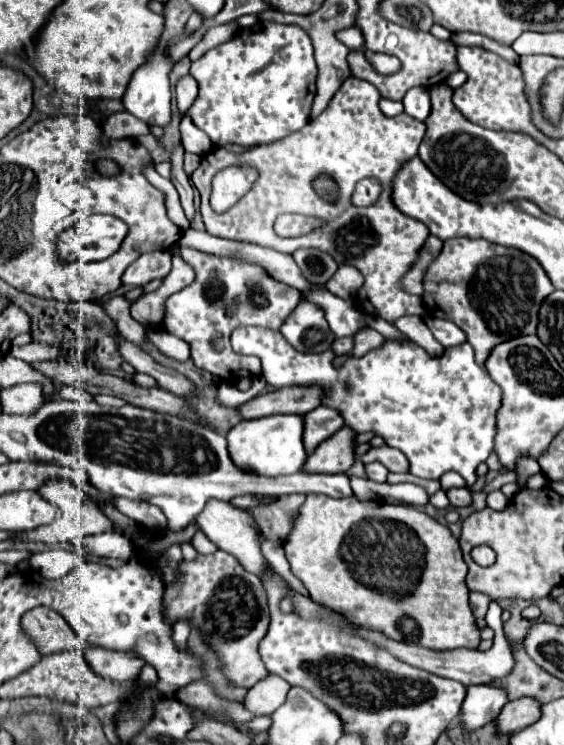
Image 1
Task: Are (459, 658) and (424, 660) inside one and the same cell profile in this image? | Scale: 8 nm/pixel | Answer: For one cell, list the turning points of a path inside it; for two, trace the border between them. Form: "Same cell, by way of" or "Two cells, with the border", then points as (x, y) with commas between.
Same cell, by way of (441, 656)

